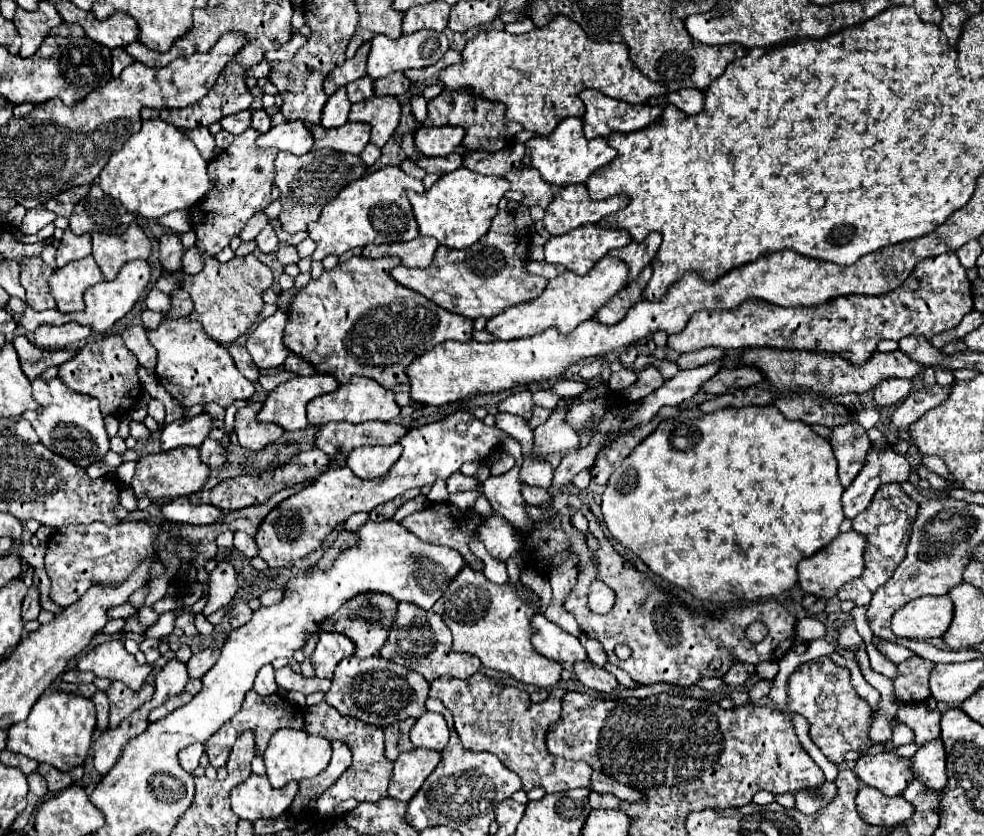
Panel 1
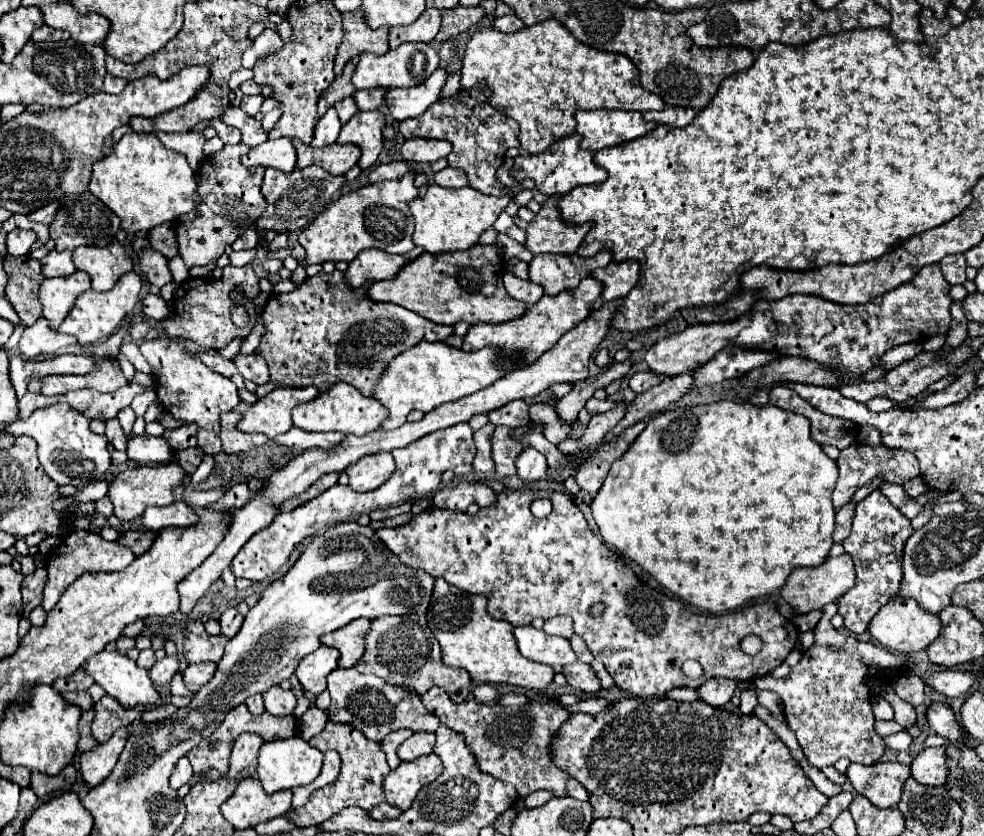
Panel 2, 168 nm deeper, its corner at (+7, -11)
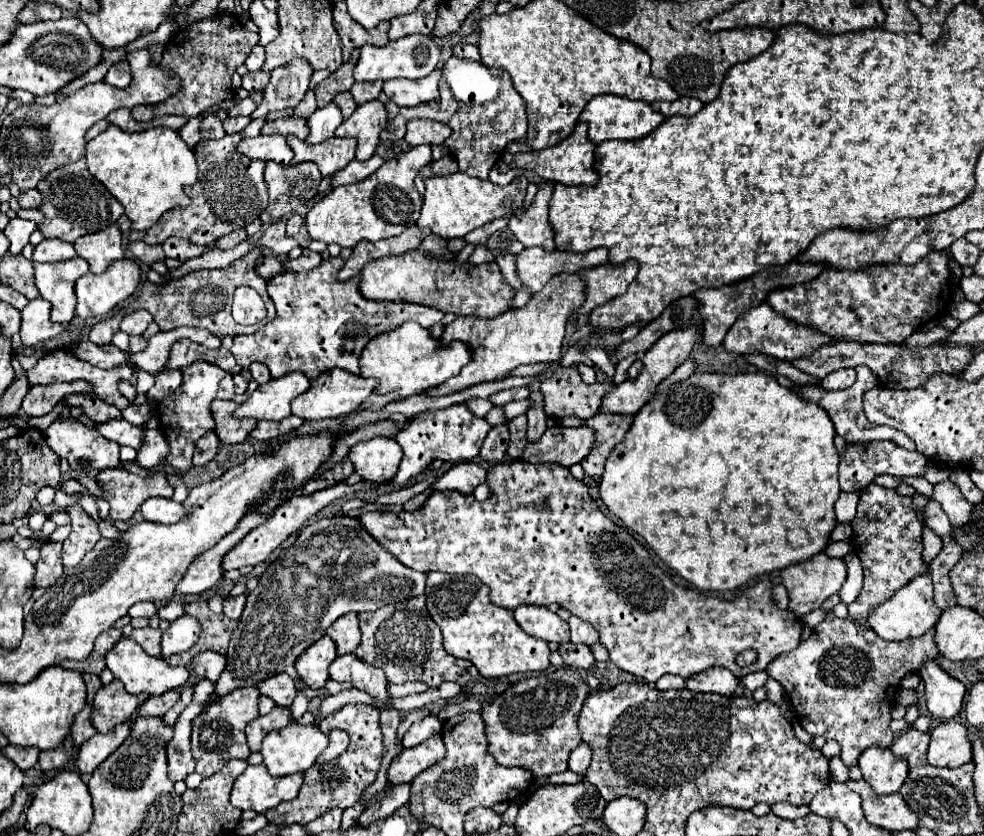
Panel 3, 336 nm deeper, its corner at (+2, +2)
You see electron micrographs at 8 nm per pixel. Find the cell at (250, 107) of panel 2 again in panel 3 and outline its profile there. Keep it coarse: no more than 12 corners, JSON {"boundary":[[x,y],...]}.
{"boundary":[[261,92],[239,100],[229,116],[251,116],[263,100]]}

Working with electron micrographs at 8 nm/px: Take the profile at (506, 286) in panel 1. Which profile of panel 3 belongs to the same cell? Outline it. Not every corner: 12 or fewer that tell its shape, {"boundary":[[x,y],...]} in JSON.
{"boundary":[[429,234],[415,252],[371,260],[359,290],[491,318],[515,290],[497,262],[457,264]]}

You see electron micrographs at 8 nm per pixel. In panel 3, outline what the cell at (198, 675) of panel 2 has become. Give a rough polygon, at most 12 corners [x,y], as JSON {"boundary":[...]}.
{"boundary":[[197,654],[191,668],[199,678],[215,682],[225,668],[225,656]]}

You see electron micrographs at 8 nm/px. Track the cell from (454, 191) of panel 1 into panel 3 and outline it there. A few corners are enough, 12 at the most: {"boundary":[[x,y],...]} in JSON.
{"boundary":[[463,172],[425,178],[417,226],[451,240],[523,206],[507,186]]}

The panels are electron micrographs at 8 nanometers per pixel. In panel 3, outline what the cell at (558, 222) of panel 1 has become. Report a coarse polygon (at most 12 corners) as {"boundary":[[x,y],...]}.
{"boundary":[[543,182],[529,210],[509,220],[523,246],[555,250],[549,222],[553,184]]}

